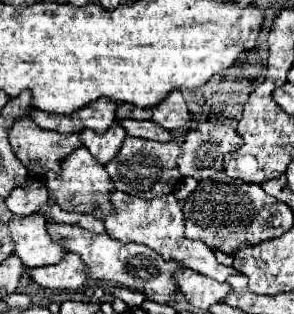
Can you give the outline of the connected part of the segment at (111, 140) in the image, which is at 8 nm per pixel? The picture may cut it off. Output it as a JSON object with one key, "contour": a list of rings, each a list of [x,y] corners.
{"contour":[[[114,125],[110,127],[106,133],[98,135],[94,131],[82,131],[80,133],[80,139],[84,143],[84,147],[90,149],[90,153],[102,163],[106,165],[110,159],[116,157],[116,153],[120,151],[122,143],[124,143],[124,137],[126,137],[126,131],[120,127],[120,125]]]}

